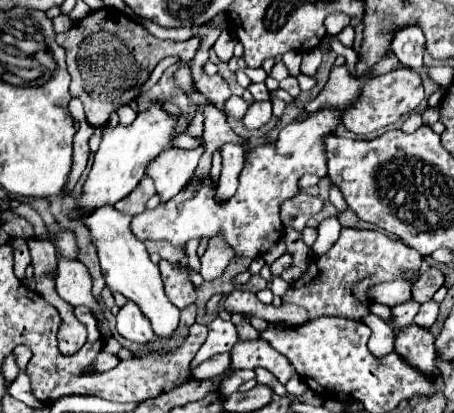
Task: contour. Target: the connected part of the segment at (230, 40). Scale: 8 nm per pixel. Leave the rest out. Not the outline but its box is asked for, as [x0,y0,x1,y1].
[213,31,237,61]

